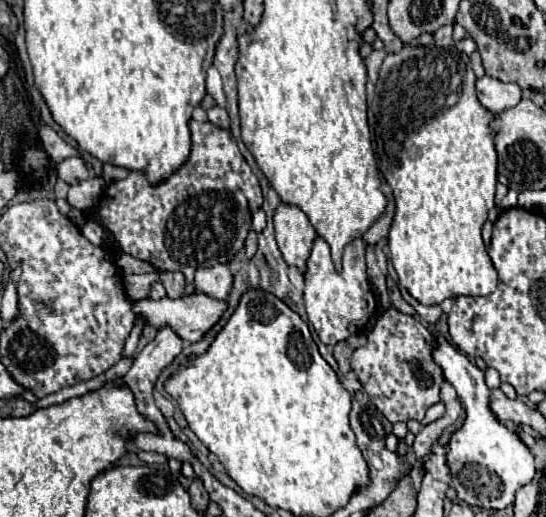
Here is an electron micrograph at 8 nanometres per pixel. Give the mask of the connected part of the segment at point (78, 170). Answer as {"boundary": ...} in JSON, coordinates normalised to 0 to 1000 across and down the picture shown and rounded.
{"boundary":[[[126,304],[126,308],[119,308],[104,323],[104,338],[123,358],[137,358],[137,354],[148,354],[148,350],[159,350],[163,346],[163,331],[159,331],[156,315],[148,311],[148,304]]]}

